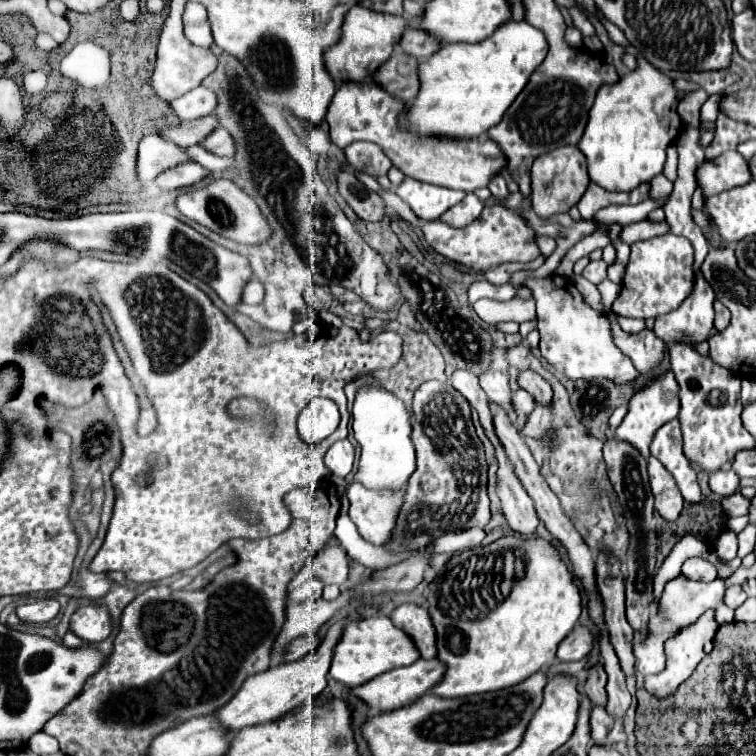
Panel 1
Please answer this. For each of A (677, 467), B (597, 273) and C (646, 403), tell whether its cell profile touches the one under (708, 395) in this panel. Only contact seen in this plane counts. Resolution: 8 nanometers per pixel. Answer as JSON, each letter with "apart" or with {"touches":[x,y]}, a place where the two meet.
{"A":{"touches":[683,442]},"B":"apart","C":{"touches":[678,392]}}

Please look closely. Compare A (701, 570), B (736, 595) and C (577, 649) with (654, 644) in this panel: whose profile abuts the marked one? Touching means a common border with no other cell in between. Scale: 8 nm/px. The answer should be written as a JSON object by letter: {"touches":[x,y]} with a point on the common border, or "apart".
{"A":{"touches":[695,579]},"B":{"touches":[725,603]},"C":"apart"}

